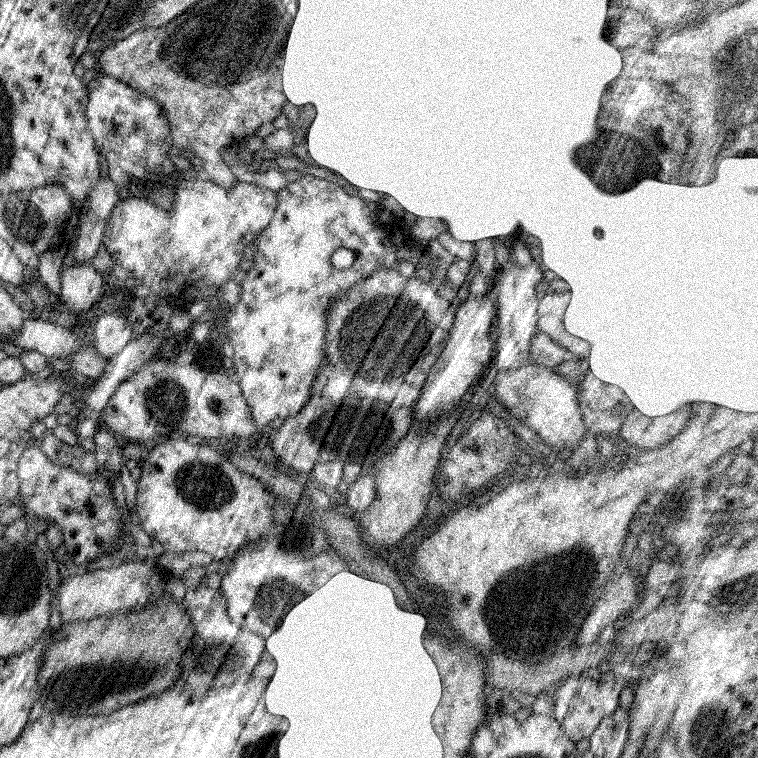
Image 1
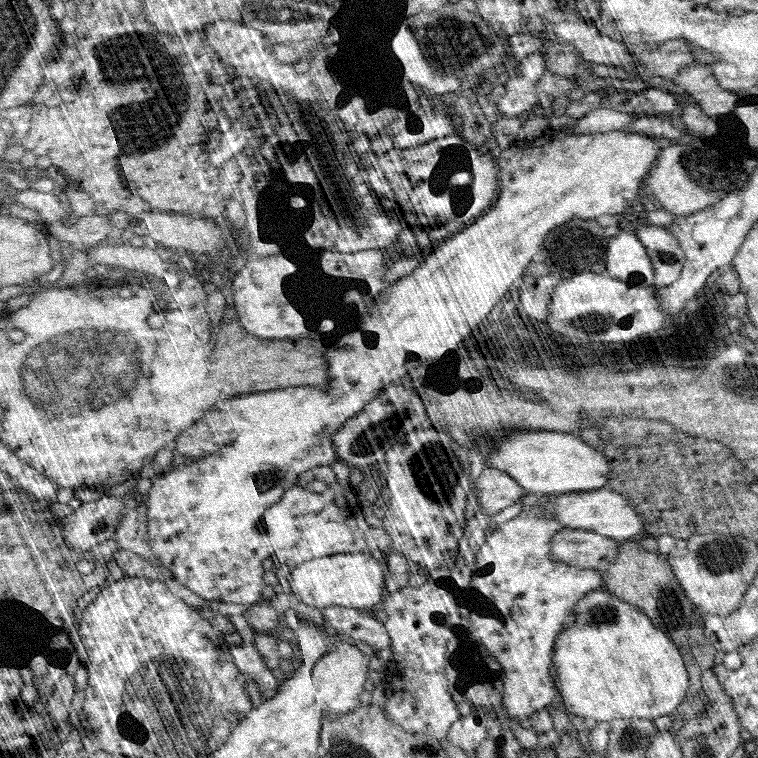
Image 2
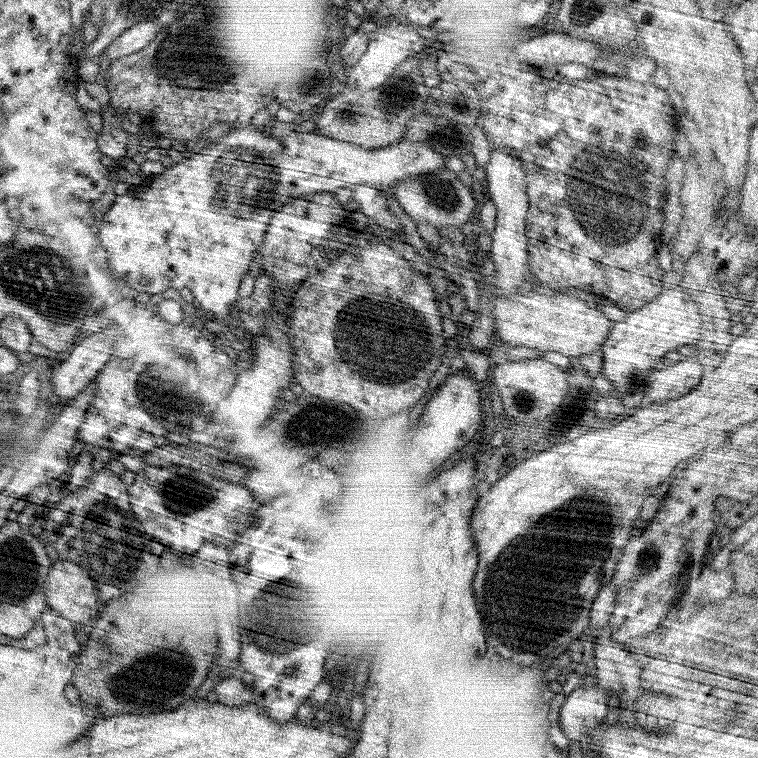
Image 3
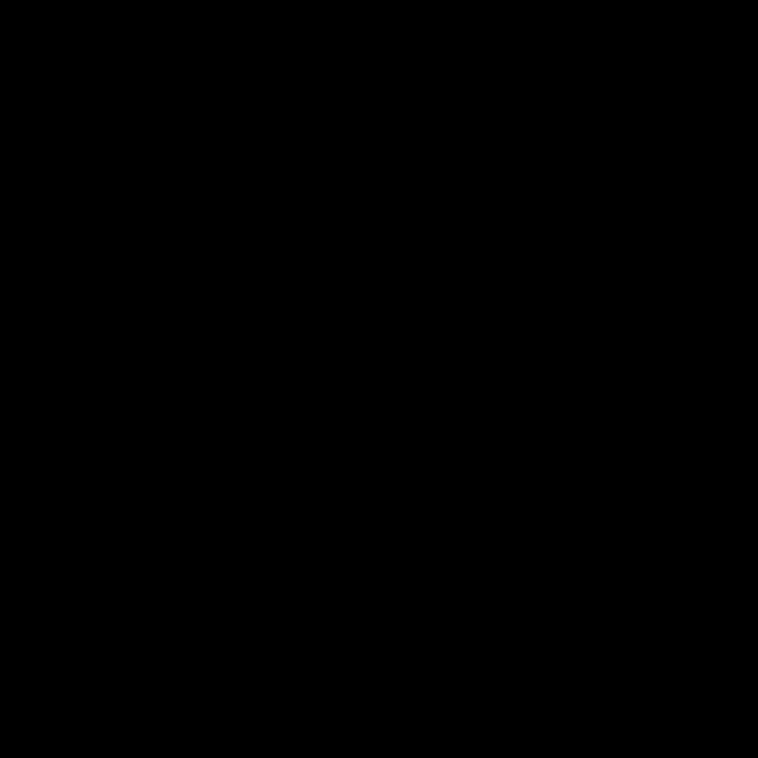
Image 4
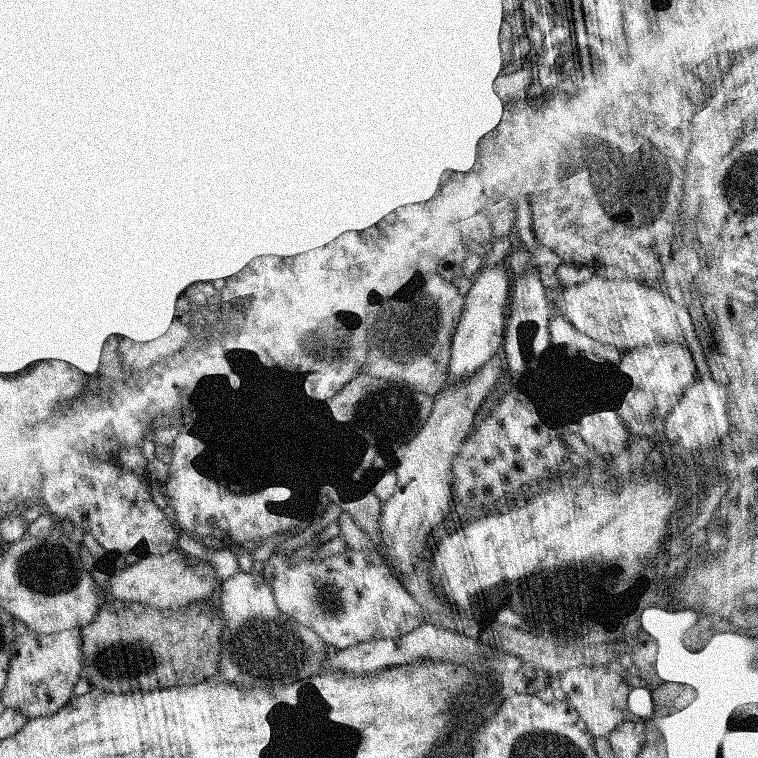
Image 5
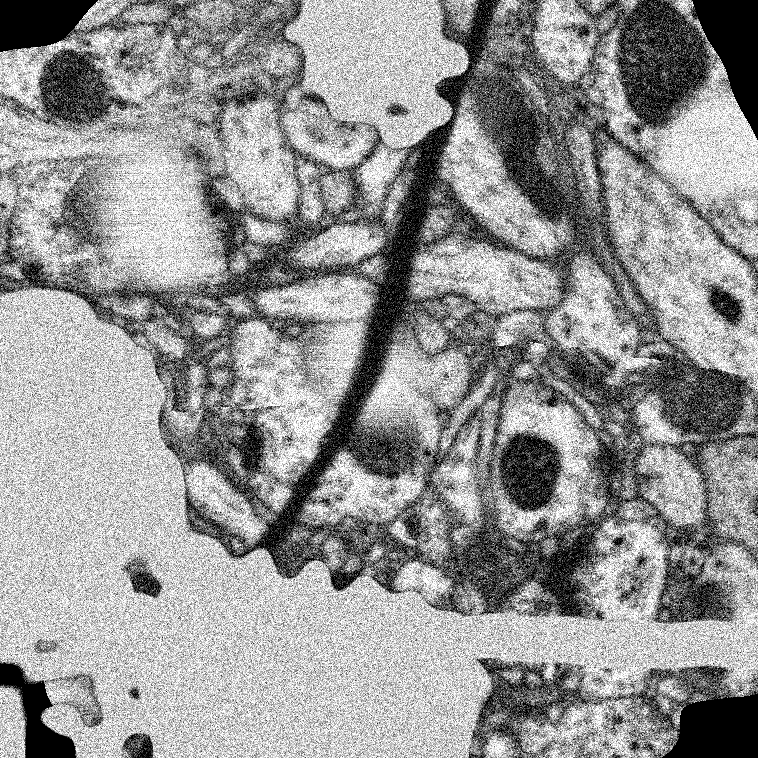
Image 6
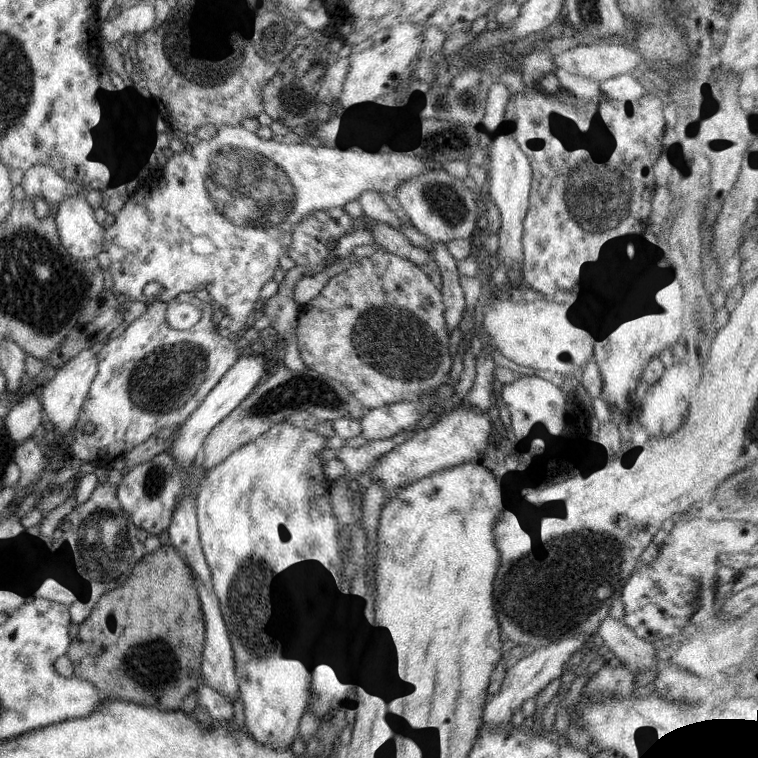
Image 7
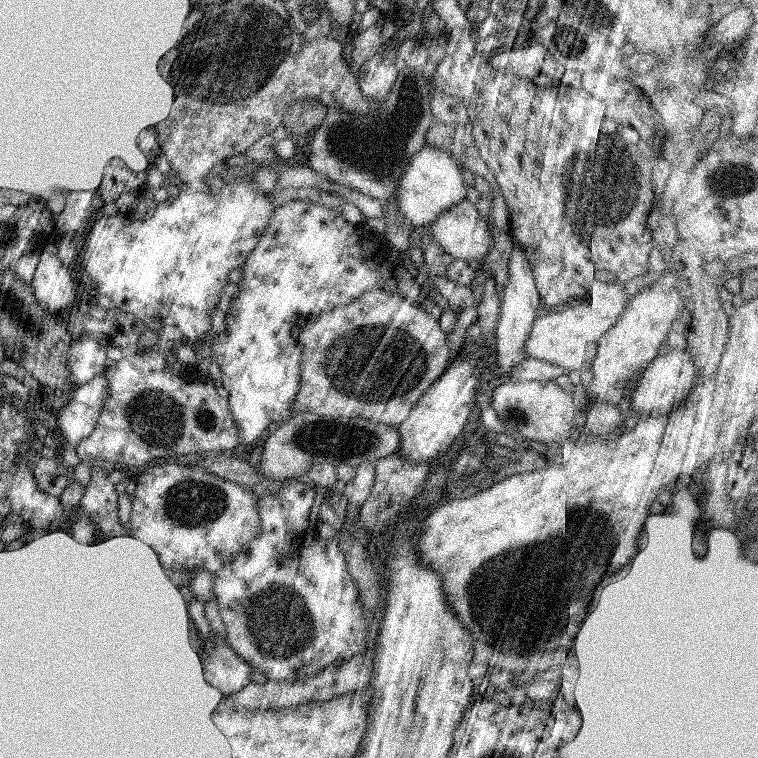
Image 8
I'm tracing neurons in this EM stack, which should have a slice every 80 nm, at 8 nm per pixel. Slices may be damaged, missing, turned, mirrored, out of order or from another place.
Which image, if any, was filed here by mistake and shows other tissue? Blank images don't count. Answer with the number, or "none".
2

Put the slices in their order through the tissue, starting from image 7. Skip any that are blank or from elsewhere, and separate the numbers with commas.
7, 3, 8, 1, 5, 6

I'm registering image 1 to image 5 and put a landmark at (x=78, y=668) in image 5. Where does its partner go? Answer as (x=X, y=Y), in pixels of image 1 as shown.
(x=28, y=696)

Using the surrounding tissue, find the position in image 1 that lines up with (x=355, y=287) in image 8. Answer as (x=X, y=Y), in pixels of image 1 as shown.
(x=362, y=255)

